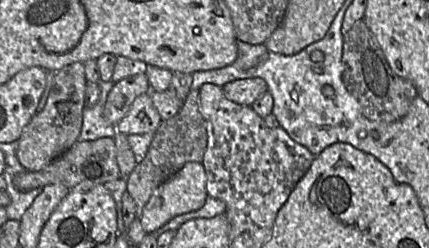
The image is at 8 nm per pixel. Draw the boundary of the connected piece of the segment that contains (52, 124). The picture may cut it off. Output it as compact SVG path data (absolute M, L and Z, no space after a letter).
M76 62L54 73L53 84L42 111L36 112L18 140L17 159L27 171L40 171L78 140L86 91L84 64Z

